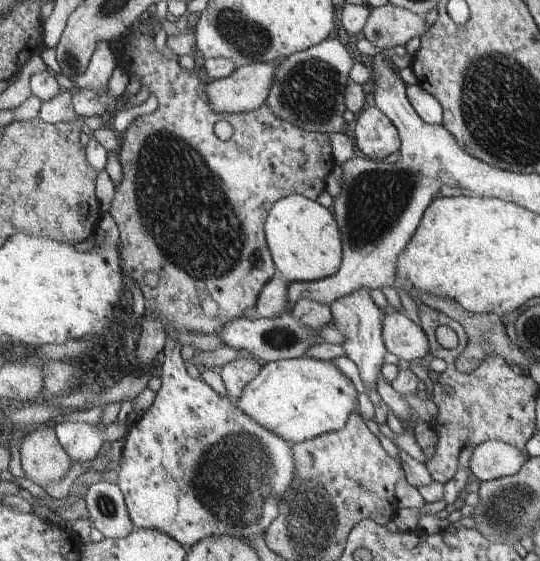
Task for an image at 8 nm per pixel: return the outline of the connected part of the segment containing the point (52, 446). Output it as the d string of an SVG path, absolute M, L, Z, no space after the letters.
M51 423L29 428L29 431L25 434L25 437L20 440L20 443L22 470L24 470L38 486L42 486L42 488L49 483L50 486L63 480L68 472L70 472L72 465L76 463L76 460L68 454L63 443L58 439L55 426Z

